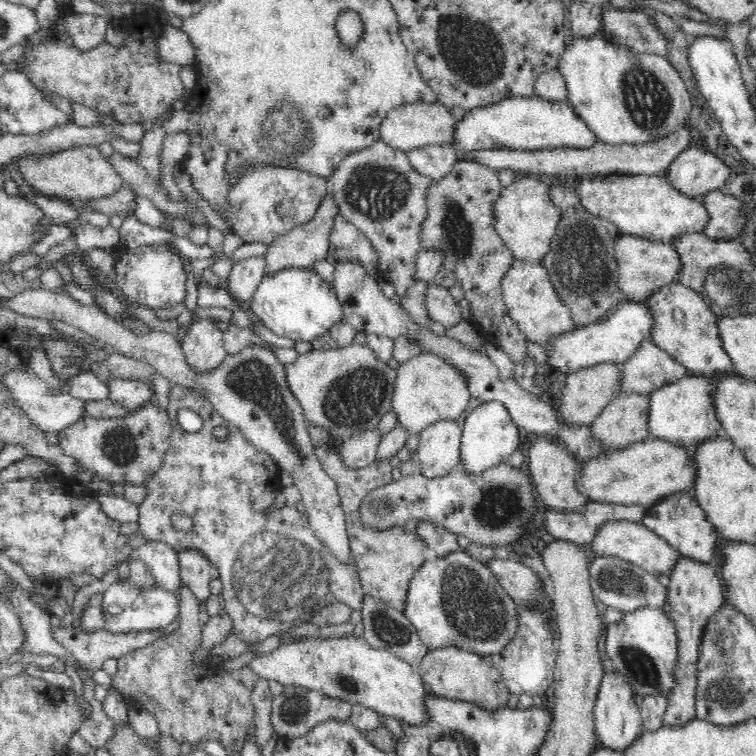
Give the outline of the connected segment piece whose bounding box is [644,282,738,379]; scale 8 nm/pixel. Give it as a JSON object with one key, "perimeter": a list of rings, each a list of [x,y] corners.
{"perimeter":[[[674,282],[655,290],[644,302],[654,313],[655,325],[651,339],[656,346],[683,364],[691,374],[712,379],[738,375],[723,347],[719,331],[721,316],[716,315],[695,290]]]}

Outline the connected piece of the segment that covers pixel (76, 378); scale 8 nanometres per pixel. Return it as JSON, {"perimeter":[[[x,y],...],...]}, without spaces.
{"perimeter":[[[80,369],[72,374],[63,386],[66,394],[84,401],[104,400],[108,397],[108,385],[91,369]]]}

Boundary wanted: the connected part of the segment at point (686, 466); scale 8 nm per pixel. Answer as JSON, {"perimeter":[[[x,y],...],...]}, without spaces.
{"perimeter":[[[650,436],[648,439],[632,444],[626,449],[610,451],[598,460],[581,461],[581,473],[577,478],[580,492],[585,494],[592,502],[623,504],[624,506],[651,507],[665,497],[680,491],[692,491],[696,482],[697,466],[695,463],[696,448],[678,445],[663,438]]]}

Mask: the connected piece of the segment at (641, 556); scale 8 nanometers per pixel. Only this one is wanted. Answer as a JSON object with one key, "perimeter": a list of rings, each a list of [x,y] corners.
{"perimeter":[[[612,521],[603,526],[595,536],[592,544],[587,547],[590,555],[608,554],[618,556],[622,560],[636,564],[656,575],[661,574],[670,576],[676,563],[682,558],[681,552],[678,552],[669,542],[666,542],[660,535],[652,532],[642,522],[630,521]]]}

